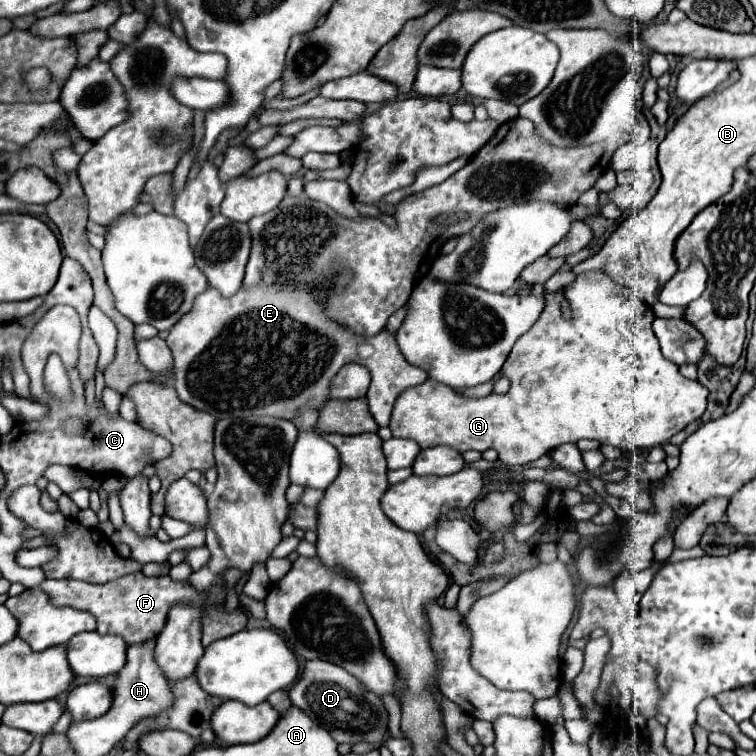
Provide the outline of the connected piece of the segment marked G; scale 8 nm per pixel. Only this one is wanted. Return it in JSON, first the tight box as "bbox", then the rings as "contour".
{"bbox":[390,272,708,466],"contour":[[[584,272],[564,290],[544,292],[544,302],[540,318],[516,340],[504,362],[502,374],[510,380],[510,390],[504,396],[488,394],[486,398],[466,400],[452,388],[426,380],[420,386],[404,390],[396,400],[390,420],[392,436],[416,440],[420,448],[450,446],[458,452],[484,452],[494,448],[506,466],[518,466],[538,460],[560,444],[578,442],[582,438],[612,444],[626,452],[654,448],[704,414],[708,388],[684,378],[678,366],[662,356],[656,336],[652,334],[652,320],[656,316],[632,290],[616,284],[604,272]]]}

